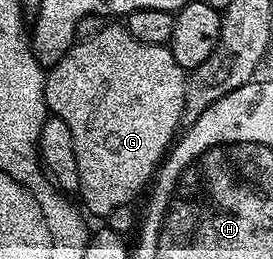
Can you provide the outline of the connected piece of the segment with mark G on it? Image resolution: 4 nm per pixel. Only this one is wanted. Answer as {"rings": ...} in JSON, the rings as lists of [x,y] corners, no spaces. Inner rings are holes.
{"rings":[[[108,22],[105,24],[108,25],[105,28],[98,29],[93,36],[86,37],[84,41],[81,39],[79,42],[73,43],[69,52],[54,67],[47,69],[44,81],[44,103],[47,104],[49,113],[58,117],[62,122],[66,122],[66,126],[70,126],[70,134],[74,138],[74,154],[78,158],[78,178],[80,179],[79,199],[84,199],[85,205],[83,204],[83,207],[85,209],[88,207],[96,216],[108,216],[111,212],[116,212],[119,208],[126,207],[144,187],[147,189],[153,183],[158,167],[165,159],[166,153],[181,129],[180,119],[184,113],[186,86],[189,78],[189,73],[186,69],[178,66],[171,47],[163,44],[138,42],[138,38],[131,36],[123,23]]]}

